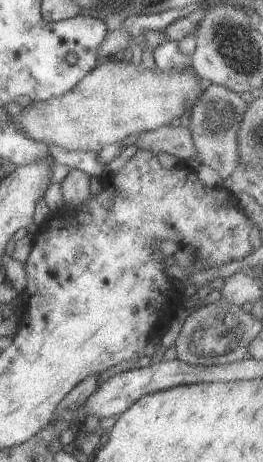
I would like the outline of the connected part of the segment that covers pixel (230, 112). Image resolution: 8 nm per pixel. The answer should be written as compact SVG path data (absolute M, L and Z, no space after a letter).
M205 84L205 91L195 99L189 114L188 130L191 133L193 145L197 151L197 159L201 164L217 171L223 179L227 179L235 169L239 156L237 155L237 129L242 123L246 102L233 91L217 84Z

